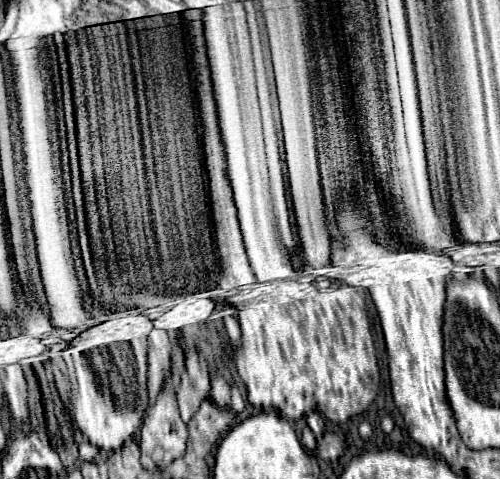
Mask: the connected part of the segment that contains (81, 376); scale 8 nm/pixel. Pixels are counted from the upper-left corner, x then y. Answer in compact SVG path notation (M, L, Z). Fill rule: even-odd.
M119 314L81 332L63 352L71 382L71 408L85 440L99 450L117 450L143 424L147 410L147 334L153 322L143 314Z

